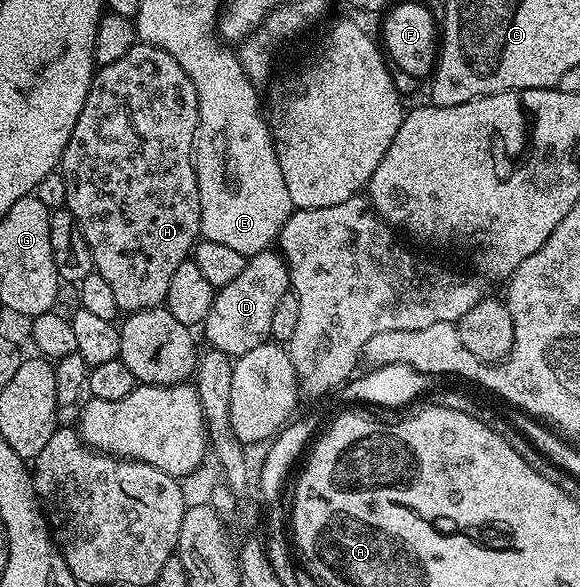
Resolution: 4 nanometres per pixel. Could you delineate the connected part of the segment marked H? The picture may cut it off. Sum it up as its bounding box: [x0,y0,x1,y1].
[61,42,201,312]

